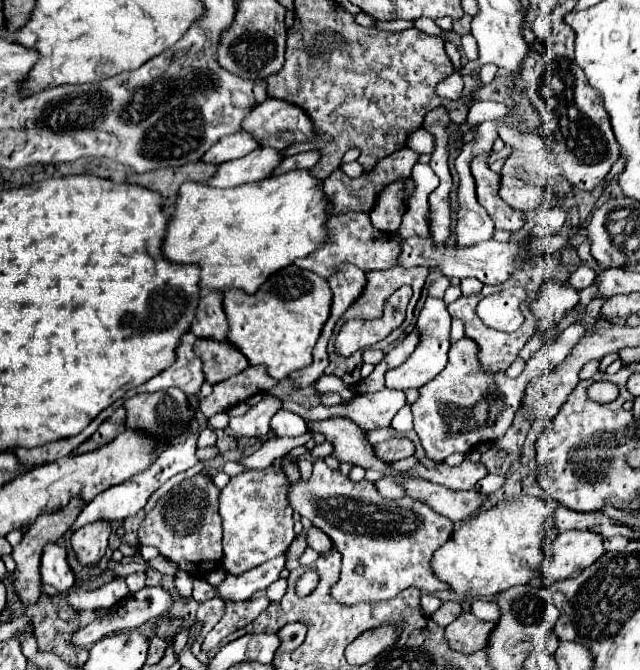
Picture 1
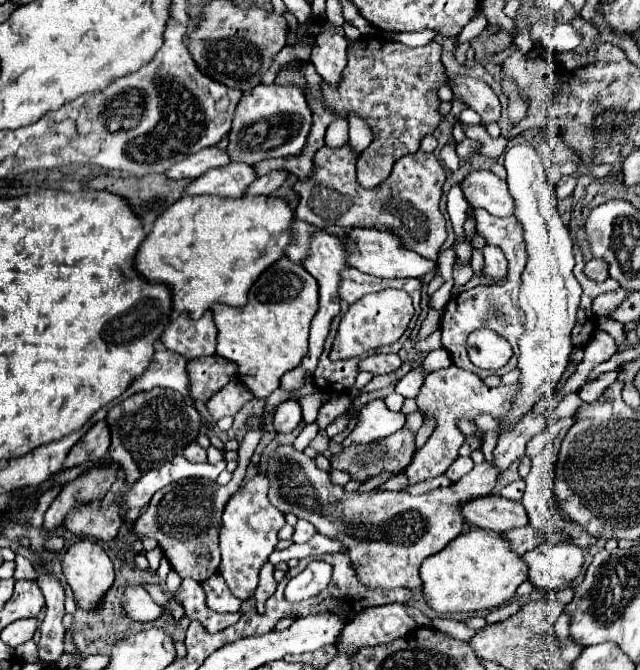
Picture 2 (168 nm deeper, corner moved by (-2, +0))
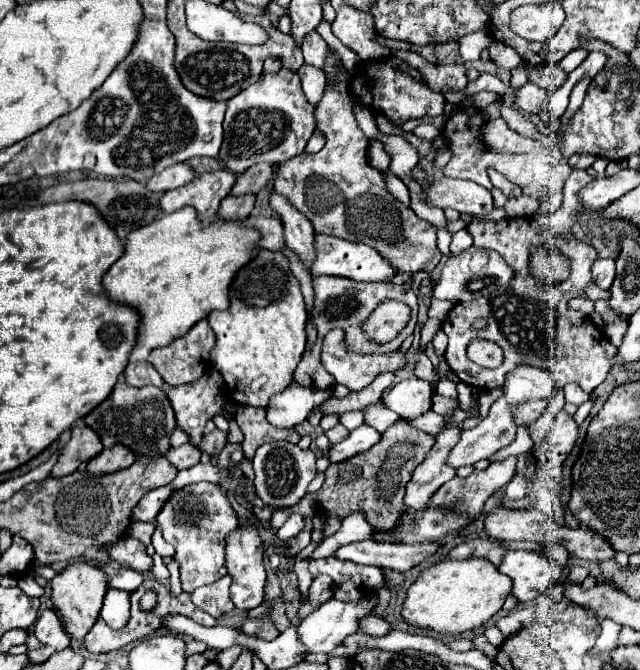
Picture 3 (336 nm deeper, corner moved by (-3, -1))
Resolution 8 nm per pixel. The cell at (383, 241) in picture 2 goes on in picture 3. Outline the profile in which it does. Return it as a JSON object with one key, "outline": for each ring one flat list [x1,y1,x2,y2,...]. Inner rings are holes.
{"outline":[[317,233,313,239,313,247,315,247,315,259,309,269,311,277,337,275,337,277,349,277,355,281,385,281,395,275,393,267,389,267,389,263,385,263,385,259,377,255,377,251,371,251,371,247,365,247,363,243,349,243,345,239]]}

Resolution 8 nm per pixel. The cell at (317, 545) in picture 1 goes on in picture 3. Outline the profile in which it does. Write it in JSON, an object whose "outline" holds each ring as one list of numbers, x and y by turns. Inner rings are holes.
{"outline":[[291,513,291,515,287,517,287,521,285,521,285,525,277,531,277,537,279,537,281,541,293,539,293,535,297,535,297,533,301,531,301,527,303,527,303,517,301,517,299,513]]}

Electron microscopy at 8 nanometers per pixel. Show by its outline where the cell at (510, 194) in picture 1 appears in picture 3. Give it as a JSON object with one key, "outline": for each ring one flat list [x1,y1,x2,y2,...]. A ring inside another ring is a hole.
{"outline":[[443,177,443,179,431,181,423,191,425,191,427,203,441,209,451,207,459,213,469,213,469,215,483,215,493,211,491,193,473,181]]}

